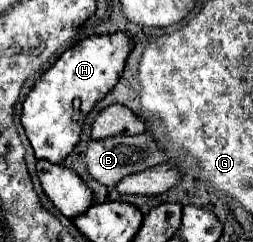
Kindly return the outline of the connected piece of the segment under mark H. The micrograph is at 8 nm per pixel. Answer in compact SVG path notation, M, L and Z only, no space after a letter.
M123 32L109 36L87 36L67 48L33 84L33 90L23 102L21 124L39 160L61 162L75 148L87 112L117 84L131 48L133 44Z

